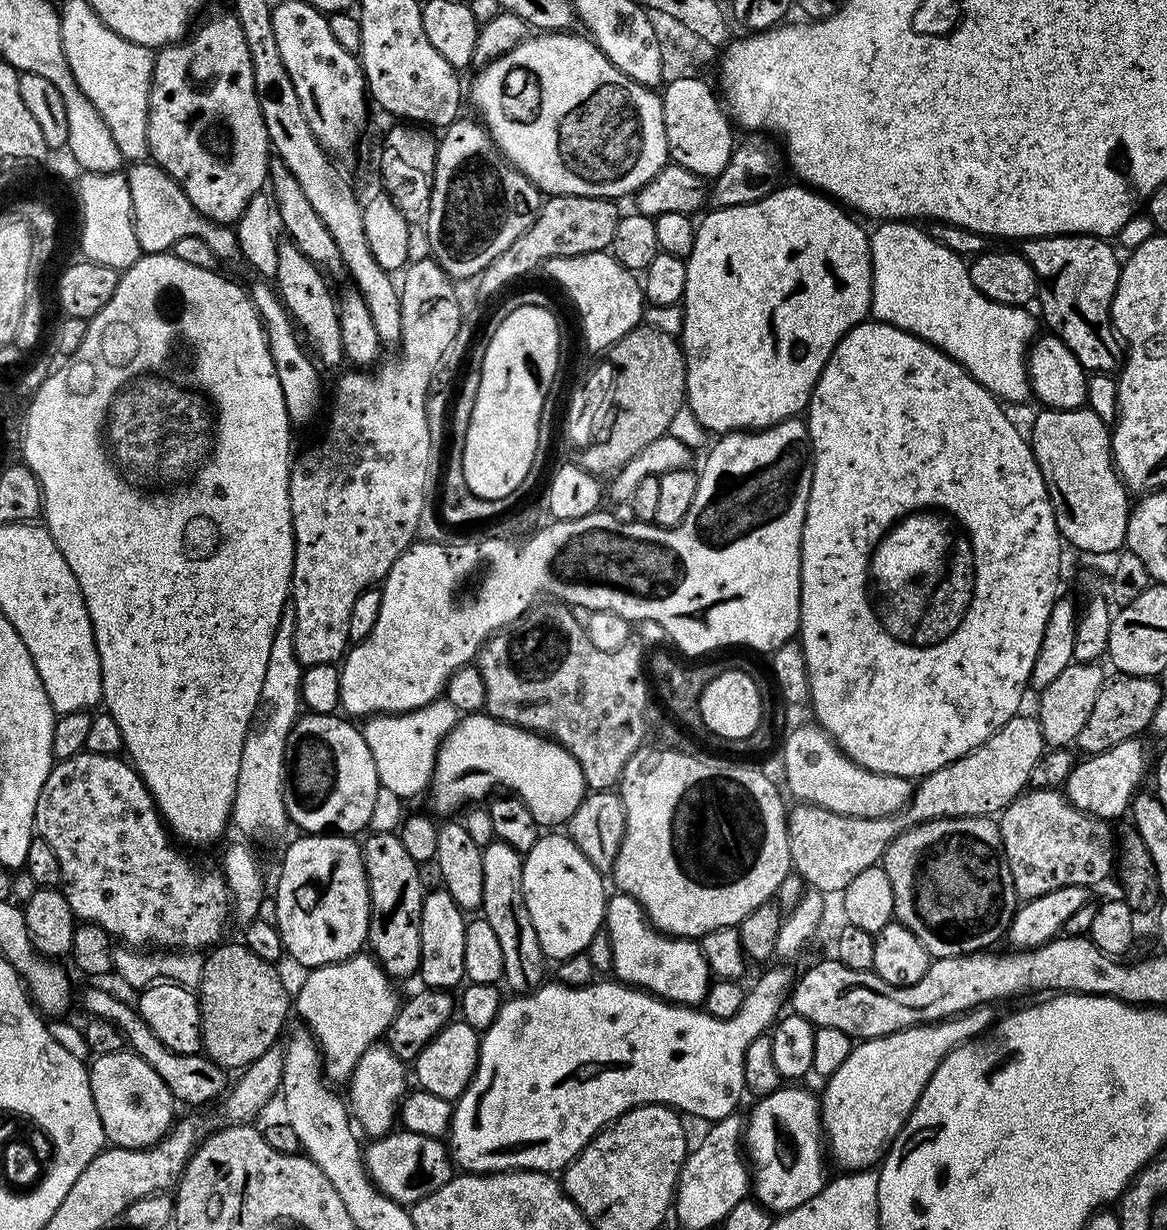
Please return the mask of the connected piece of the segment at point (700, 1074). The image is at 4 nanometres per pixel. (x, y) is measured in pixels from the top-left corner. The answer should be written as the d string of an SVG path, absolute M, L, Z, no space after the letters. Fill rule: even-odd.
M772 968L765 976L756 980L756 985L747 989L744 1004L736 1016L723 1020L714 1017L708 1011L696 1006L670 1004L661 1000L659 996L645 992L643 988L634 988L630 984L622 984L612 978L604 978L599 982L584 984L581 988L572 988L569 984L559 982L545 982L533 992L513 995L513 1000L505 999L500 1005L498 1018L488 1027L480 1037L480 1064L476 1068L474 1078L468 1084L459 1100L455 1101L452 1110L452 1126L450 1129L450 1148L453 1161L460 1164L465 1173L483 1174L486 1172L546 1172L559 1173L571 1164L582 1149L587 1146L601 1130L617 1120L623 1112L629 1112L639 1104L667 1104L681 1113L689 1112L700 1120L715 1122L733 1115L740 1104L740 1099L746 1096L744 1087L744 1055L754 1042L754 1038L765 1035L775 1025L778 1017L785 1011L786 1001L789 999L794 983L784 968Z

